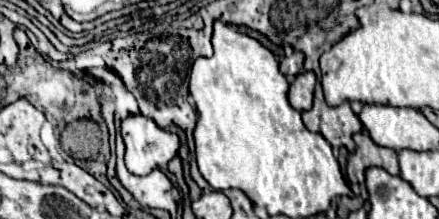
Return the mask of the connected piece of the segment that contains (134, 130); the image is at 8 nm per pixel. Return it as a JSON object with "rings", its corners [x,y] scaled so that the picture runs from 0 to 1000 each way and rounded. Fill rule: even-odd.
{"rings":[[[296,525],[282,543],[278,626],[287,653],[287,763],[305,799],[337,799],[346,772],[378,772],[387,726],[405,708],[410,671],[401,607],[364,589],[328,525]]]}

